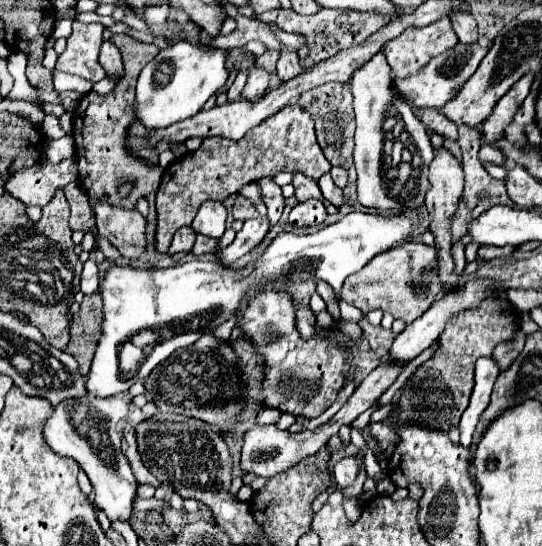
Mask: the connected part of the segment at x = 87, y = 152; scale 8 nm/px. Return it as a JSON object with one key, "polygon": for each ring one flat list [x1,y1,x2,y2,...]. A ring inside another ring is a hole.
{"polygon":[[113,34,109,40,123,54,125,76,115,86,113,92,109,92,105,96,89,92,81,98,81,102,73,114,73,118,75,118,75,124,73,124,75,160,79,166,79,180,91,200,107,198,113,206,135,208,135,202,139,198,147,196,149,192,157,192,157,188,161,184,161,176,163,176,163,170,159,166,151,166,139,158,133,158,125,148,127,126,135,120,133,118,133,100,135,100,137,76,139,76,141,68,157,56,159,48,155,44,141,44,133,38,129,38,127,34],[123,182,133,182,133,190,125,198,121,198,117,192,117,188]]}

